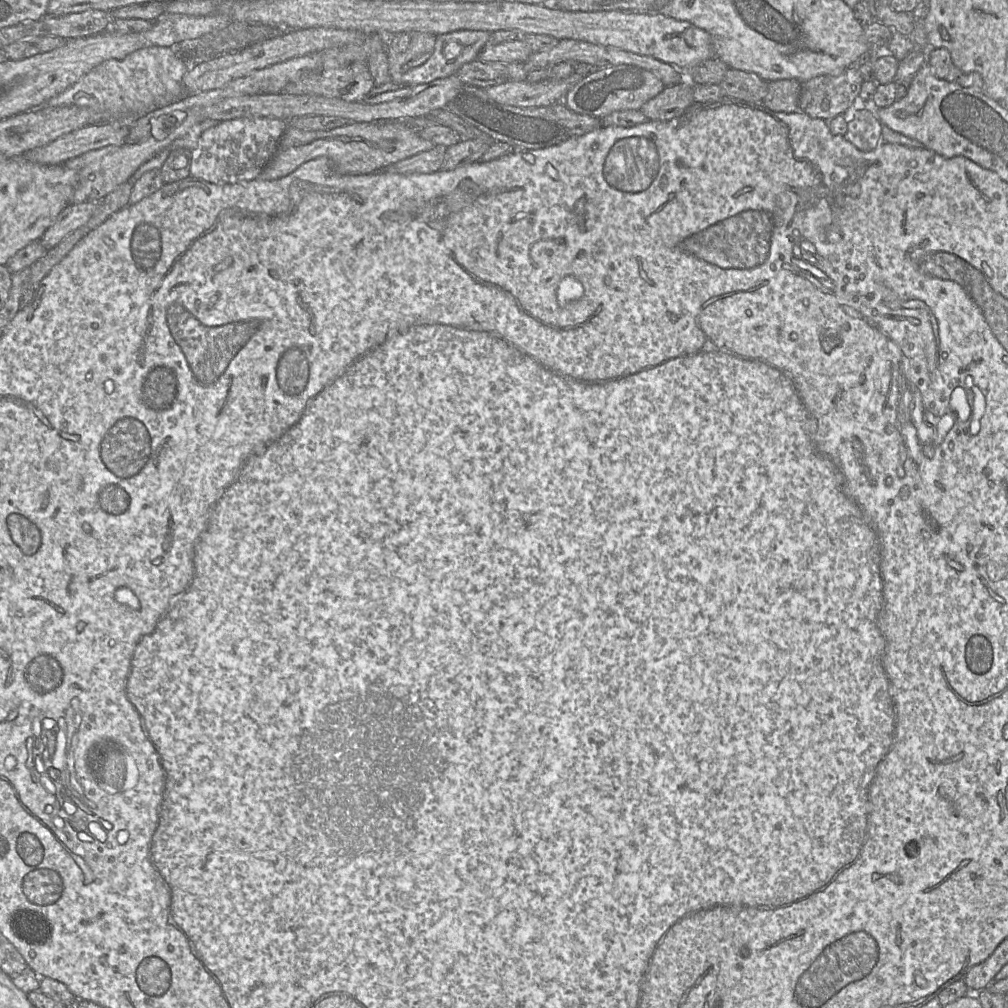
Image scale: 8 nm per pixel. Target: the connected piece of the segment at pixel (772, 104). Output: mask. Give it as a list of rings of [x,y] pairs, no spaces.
[[[796,79],[768,82],[767,94],[761,106],[774,112],[793,113],[799,109],[801,83]]]

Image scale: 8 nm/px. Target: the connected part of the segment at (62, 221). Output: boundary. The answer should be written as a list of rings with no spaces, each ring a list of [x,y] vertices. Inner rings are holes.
[[[98,202],[67,205],[39,239],[47,250],[58,245],[68,234],[85,225],[93,215]]]

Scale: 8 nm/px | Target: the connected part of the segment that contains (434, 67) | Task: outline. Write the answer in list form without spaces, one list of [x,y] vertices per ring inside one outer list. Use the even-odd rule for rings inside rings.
[[[458,30],[437,35],[433,52],[423,64],[405,73],[390,74],[390,76],[393,81],[409,86],[427,84],[437,79],[453,76],[464,64],[478,59],[479,53],[487,45],[489,36],[490,33],[487,31],[475,30]]]

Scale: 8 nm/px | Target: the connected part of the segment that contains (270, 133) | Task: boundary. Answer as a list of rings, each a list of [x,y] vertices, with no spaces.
[[[238,118],[226,120],[205,130],[191,151],[190,176],[212,184],[233,184],[255,180],[274,156],[287,129],[287,122],[276,118]]]

